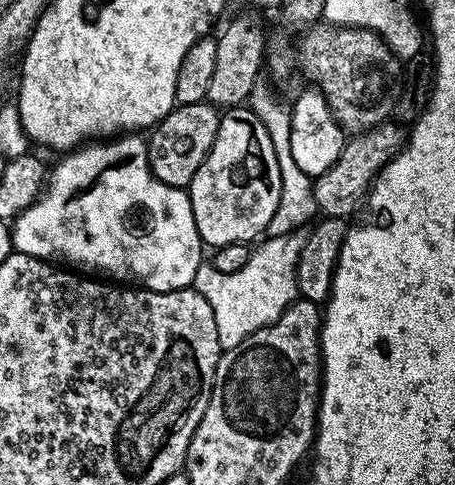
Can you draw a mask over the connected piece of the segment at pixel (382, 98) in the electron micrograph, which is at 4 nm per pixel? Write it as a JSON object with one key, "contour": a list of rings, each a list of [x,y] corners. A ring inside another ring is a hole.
{"contour":[[[316,23],[298,38],[297,65],[308,77],[310,84],[325,95],[339,126],[348,134],[364,133],[392,120],[395,100],[399,97],[399,67],[401,61],[394,56],[390,46],[376,32],[368,29],[343,28],[337,25]]]}

